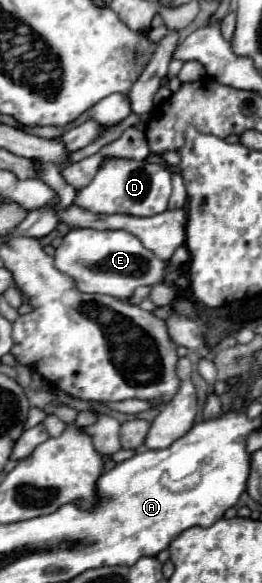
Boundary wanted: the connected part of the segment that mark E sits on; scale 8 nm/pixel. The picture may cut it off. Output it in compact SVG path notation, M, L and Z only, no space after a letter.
M70 230L64 238L62 238L62 244L58 248L60 252L54 254L54 264L60 272L72 276L76 280L76 286L78 290L82 292L96 292L96 294L108 294L108 296L114 296L114 298L130 298L134 294L134 290L138 286L148 286L150 288L150 300L156 304L156 306L166 306L174 300L174 290L168 288L164 284L164 270L166 270L166 264L164 260L160 260L152 250L144 248L142 242L126 232L126 230L106 230L106 232L100 232L100 230Z

